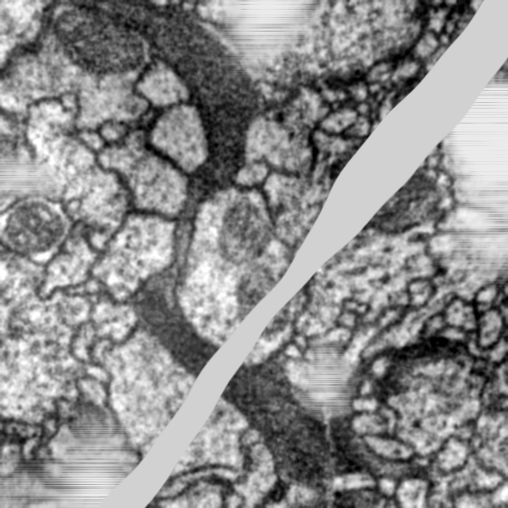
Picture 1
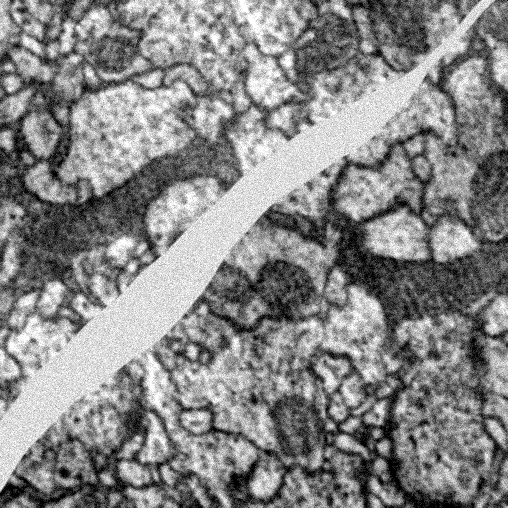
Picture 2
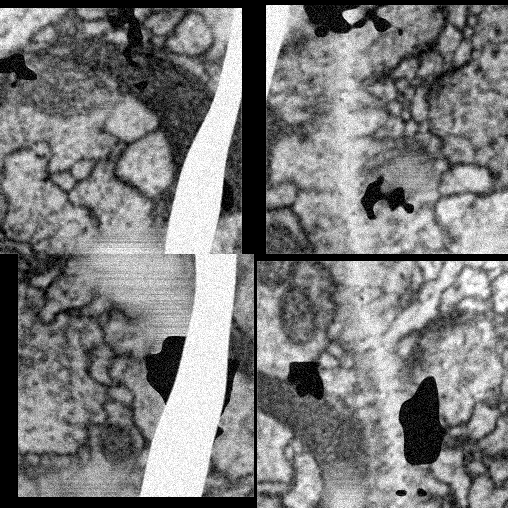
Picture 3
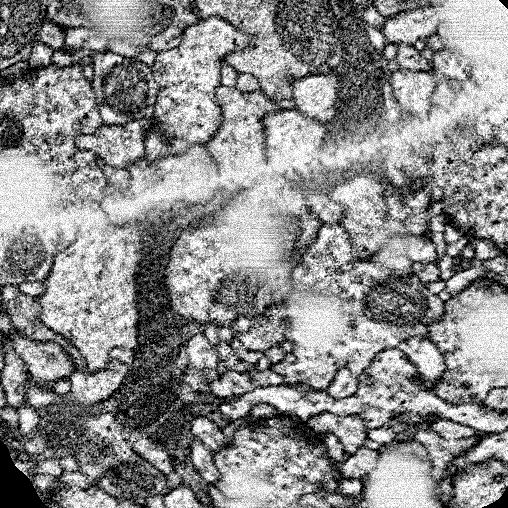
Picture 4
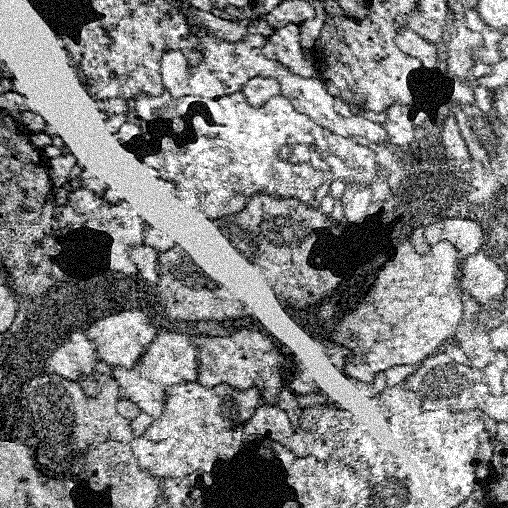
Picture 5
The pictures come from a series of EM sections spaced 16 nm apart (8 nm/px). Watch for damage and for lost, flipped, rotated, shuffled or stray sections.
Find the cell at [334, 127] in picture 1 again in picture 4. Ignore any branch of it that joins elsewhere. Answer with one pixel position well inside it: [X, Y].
[419, 250]

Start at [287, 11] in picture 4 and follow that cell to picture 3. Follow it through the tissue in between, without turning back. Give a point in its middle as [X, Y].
[60, 101]

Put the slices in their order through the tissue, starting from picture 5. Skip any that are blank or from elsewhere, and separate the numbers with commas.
5, 2, 4, 3, 1

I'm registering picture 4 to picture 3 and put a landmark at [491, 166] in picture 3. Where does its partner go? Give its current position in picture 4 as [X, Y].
[450, 371]

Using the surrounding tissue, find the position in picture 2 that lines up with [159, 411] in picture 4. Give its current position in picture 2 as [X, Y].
[50, 248]

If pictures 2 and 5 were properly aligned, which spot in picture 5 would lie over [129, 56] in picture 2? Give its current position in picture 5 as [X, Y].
[425, 386]

